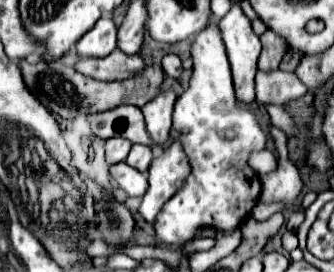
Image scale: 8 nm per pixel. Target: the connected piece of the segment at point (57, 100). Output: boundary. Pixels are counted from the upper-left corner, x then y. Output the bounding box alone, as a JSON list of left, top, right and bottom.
[20,61,164,119]

